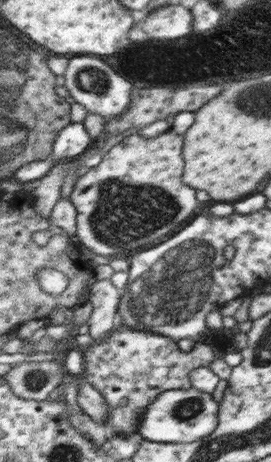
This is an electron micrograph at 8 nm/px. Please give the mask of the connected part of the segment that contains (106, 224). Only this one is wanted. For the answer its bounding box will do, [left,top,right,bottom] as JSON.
[69,132,201,258]

